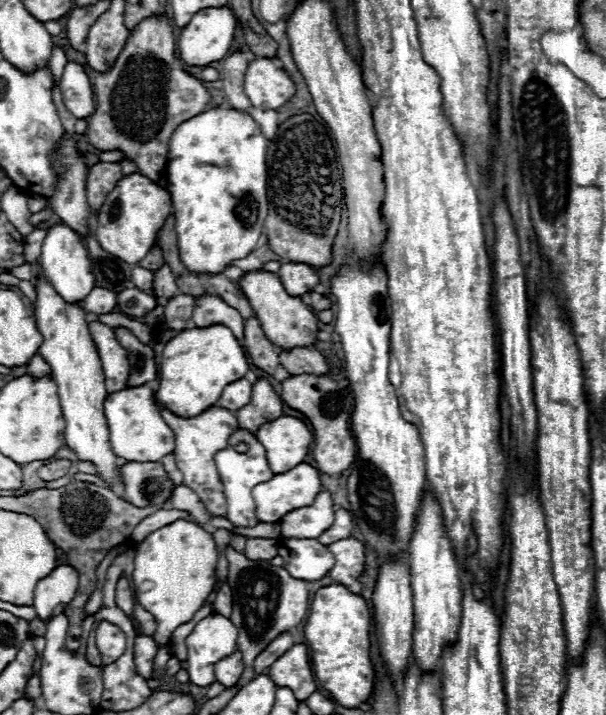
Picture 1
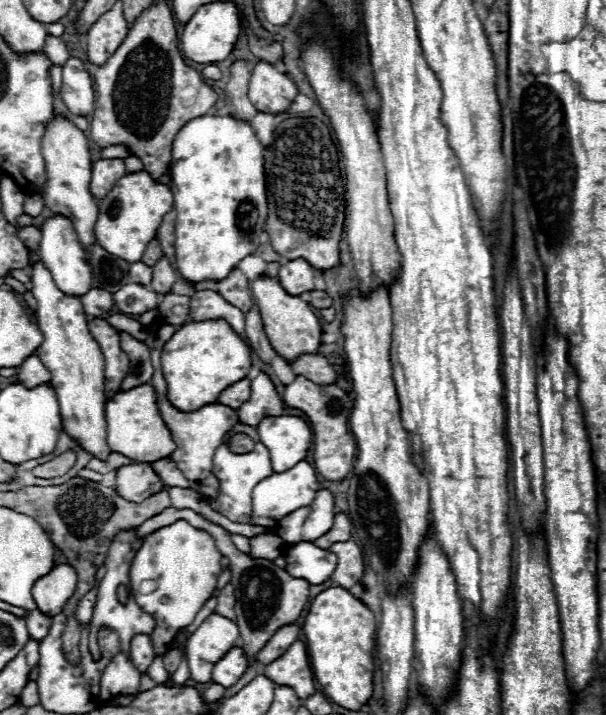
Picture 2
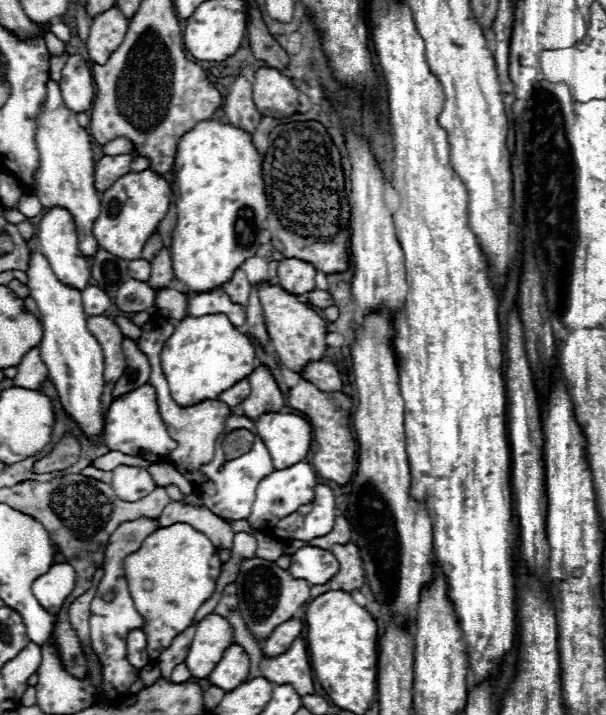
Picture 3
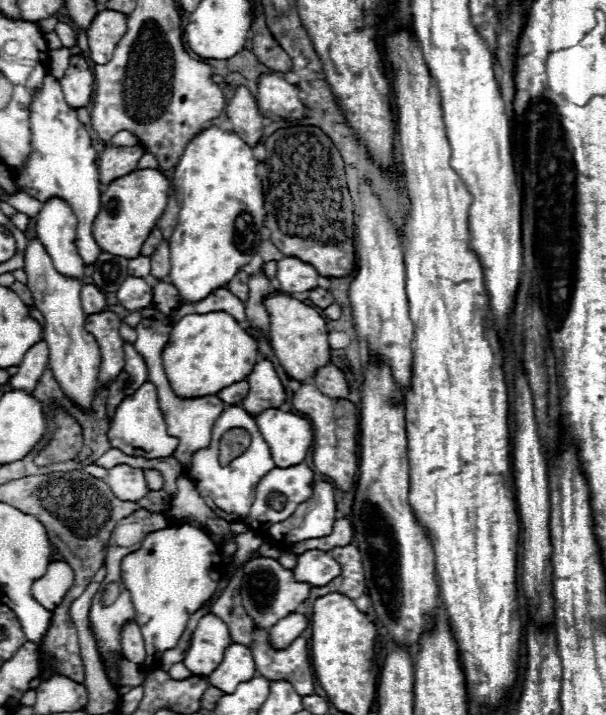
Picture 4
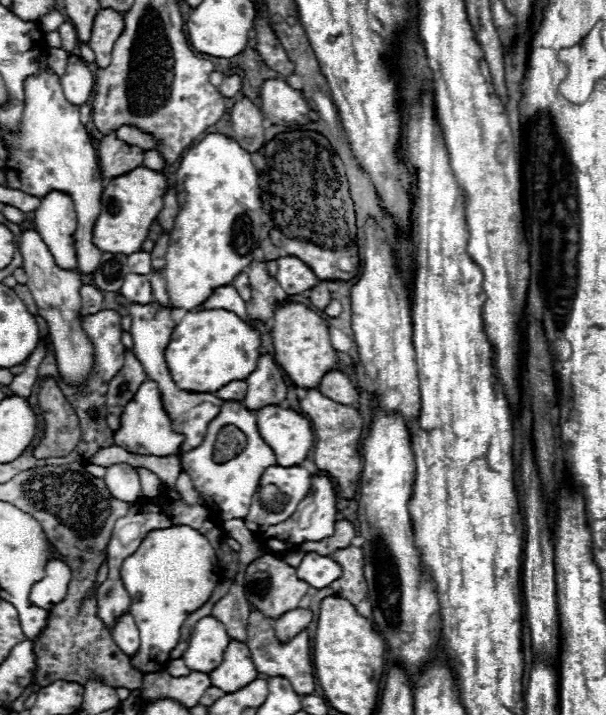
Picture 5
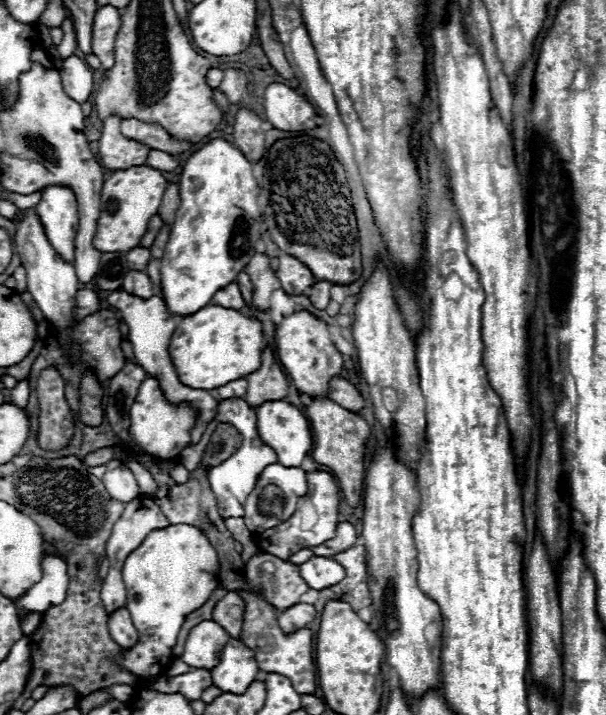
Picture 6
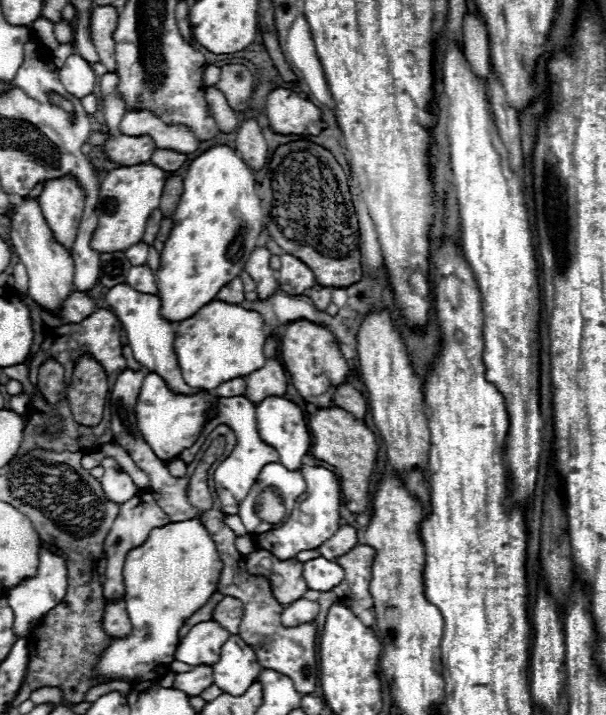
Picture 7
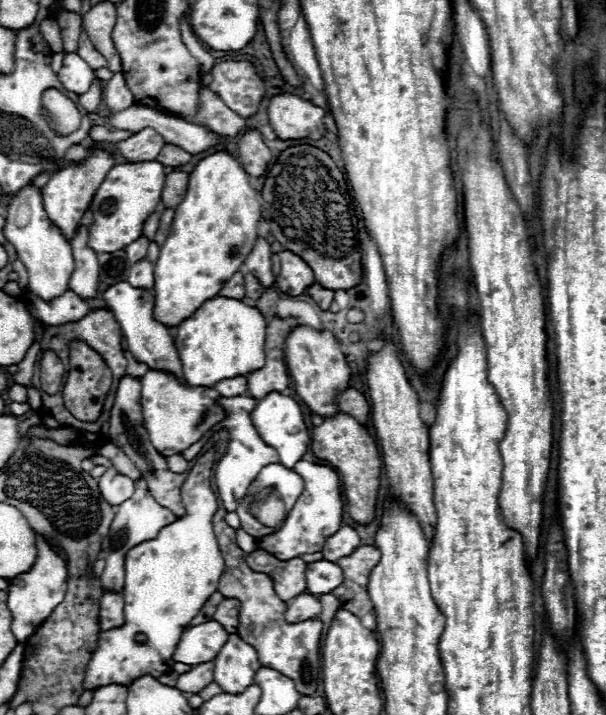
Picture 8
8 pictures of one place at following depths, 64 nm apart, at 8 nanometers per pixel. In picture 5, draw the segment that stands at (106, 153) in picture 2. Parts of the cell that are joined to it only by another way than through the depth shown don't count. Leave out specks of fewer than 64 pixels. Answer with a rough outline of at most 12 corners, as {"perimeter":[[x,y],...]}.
{"perimeter":[[120,126],[116,138],[150,150],[156,146],[152,136],[132,126]]}

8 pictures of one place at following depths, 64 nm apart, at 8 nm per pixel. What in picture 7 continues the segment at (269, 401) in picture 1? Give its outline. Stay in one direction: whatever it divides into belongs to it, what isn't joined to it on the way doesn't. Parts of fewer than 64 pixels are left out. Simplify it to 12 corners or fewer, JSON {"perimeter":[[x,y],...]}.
{"perimeter":[[274,338],[264,344],[266,362],[246,376],[246,398],[258,404],[284,396],[286,370]]}

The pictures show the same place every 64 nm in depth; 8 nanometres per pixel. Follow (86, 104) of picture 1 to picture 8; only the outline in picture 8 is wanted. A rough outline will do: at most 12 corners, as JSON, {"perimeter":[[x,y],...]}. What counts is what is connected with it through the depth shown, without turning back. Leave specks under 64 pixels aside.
{"perimeter":[[68,54],[58,72],[74,94],[88,92],[94,70],[78,54]]}

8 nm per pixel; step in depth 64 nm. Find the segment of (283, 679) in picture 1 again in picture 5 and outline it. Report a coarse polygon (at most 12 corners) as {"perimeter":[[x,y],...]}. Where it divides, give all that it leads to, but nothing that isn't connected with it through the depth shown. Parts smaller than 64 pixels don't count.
{"perimeter":[[250,612],[246,646],[260,674],[314,692],[308,634],[282,644],[274,622]]}

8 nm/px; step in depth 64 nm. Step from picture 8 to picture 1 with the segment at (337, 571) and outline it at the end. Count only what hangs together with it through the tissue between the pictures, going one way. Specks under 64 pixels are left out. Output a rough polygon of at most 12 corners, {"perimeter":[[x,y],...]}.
{"perimeter":[[278,538],[292,578],[328,576],[332,552],[316,538]]}

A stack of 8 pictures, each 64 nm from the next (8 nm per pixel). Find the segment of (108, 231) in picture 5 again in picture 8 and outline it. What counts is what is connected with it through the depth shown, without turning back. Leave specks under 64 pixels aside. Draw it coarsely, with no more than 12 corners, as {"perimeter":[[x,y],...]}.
{"perimeter":[[114,166],[94,194],[88,246],[122,250],[142,236],[166,168]]}

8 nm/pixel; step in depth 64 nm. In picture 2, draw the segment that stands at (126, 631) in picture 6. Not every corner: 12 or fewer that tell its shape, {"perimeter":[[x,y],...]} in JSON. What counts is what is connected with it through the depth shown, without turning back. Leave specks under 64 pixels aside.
{"perimeter":[[136,634],[130,644],[132,664],[146,674],[156,658],[146,634]]}

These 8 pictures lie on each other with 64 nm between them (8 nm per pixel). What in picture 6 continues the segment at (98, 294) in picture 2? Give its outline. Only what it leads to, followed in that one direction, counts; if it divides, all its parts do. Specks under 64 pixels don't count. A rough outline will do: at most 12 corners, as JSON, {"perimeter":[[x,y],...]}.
{"perimeter":[[80,288],[74,318],[82,320],[100,310],[100,298],[90,288]]}

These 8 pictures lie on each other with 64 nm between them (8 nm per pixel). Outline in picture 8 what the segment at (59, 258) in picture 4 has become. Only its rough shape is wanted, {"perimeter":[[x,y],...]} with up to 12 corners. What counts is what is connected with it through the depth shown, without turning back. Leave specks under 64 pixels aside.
{"perimeter":[[94,150],[50,176],[48,218],[72,242],[114,156]]}

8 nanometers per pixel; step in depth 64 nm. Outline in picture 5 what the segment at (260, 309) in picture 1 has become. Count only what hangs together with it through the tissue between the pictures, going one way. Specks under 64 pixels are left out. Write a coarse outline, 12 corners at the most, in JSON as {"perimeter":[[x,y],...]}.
{"perimeter":[[300,302],[274,308],[274,360],[302,388],[336,366],[328,324]]}

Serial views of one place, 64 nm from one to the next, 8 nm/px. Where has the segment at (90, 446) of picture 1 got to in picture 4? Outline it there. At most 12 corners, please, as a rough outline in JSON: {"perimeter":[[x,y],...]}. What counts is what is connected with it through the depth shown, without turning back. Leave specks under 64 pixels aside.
{"perimeter":[[40,240],[24,252],[44,316],[48,366],[90,412],[100,350],[84,328],[82,282],[58,274]]}

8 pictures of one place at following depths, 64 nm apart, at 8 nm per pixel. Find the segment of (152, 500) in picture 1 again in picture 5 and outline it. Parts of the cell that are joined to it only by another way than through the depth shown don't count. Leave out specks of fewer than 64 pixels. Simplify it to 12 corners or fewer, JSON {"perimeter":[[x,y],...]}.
{"perimeter":[[110,466],[104,476],[110,494],[132,504],[144,498],[138,470]]}

